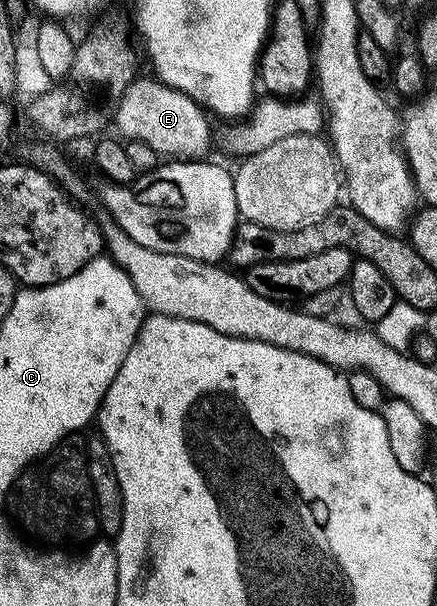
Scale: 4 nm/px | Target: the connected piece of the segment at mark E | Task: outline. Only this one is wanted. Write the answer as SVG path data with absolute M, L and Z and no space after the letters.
M138 77L121 91L116 101L118 101L118 108L112 111L112 123L113 126L118 126L119 133L117 134L123 140L148 145L160 157L165 157L170 161L205 160L207 158L206 150L210 147L210 119L202 112L203 104L199 100L188 97L171 87L165 87L163 83L153 78Z

